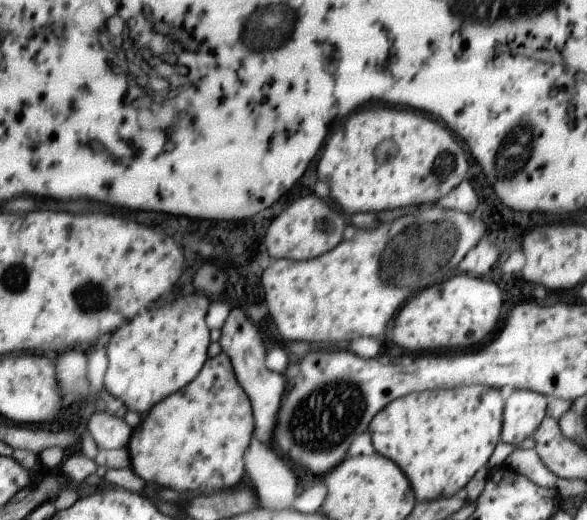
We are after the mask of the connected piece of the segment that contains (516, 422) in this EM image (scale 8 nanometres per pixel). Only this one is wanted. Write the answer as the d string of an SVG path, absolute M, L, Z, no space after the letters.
M526 389L508 391L501 430L502 442L516 446L528 436L533 436L544 420L548 406L549 398L546 395Z

